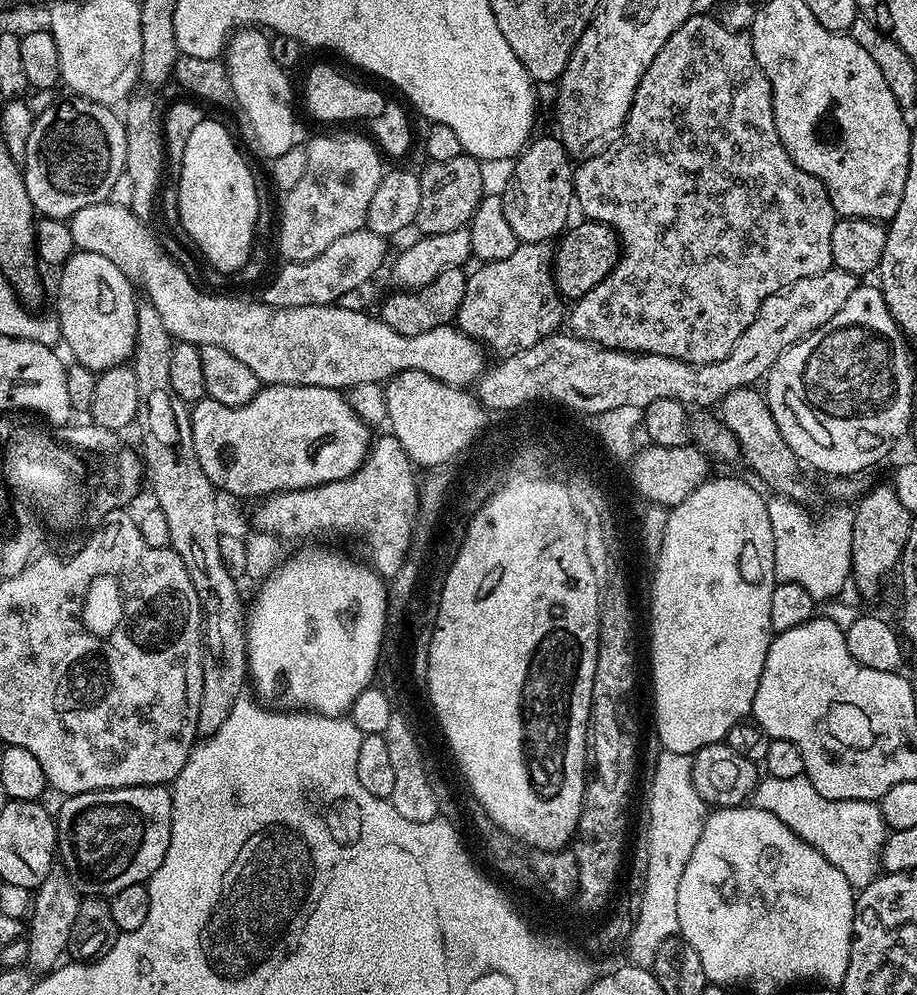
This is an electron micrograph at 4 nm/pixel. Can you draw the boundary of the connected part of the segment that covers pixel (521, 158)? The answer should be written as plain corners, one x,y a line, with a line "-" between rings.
555,135
538,136
515,157
516,169
512,172
508,192
503,193
506,222
510,222
510,228
514,230
514,234
520,239
521,244
555,241
569,227
568,211
574,208
573,161

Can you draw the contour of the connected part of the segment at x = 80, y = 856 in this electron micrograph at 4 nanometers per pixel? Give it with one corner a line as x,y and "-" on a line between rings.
147,784
141,788
102,788
99,792
85,792
82,796
67,797
65,805
57,816
56,847
58,860
67,877
76,887
77,893
84,898
111,898
118,890
126,890
126,886
134,886
151,880
153,874
162,866
162,858
166,858
166,850
170,846
170,830
172,829
172,793
167,787
159,784

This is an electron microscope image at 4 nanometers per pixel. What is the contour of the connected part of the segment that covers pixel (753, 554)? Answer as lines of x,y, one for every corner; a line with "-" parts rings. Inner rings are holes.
715,476
702,481
683,502
669,511
661,552
654,560
656,573
652,576
652,700
656,703
656,736
663,751
675,752
680,758
691,757
700,748
721,743
730,729
751,713
754,694
758,694
758,682
762,678
762,666
766,666
766,654
774,635
770,626
770,597
774,594
778,577
774,566
774,532
769,501
760,497
758,489
751,488
736,476

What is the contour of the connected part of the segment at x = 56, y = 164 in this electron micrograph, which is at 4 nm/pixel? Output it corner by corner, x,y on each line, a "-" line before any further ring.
76,98
73,101
73,104
62,105
48,125
33,123
32,137
22,161
26,194
30,194
30,202
41,217
53,220
67,221
86,206
105,203
111,197
114,182
126,168
124,155
128,131
124,129
123,119
117,113
115,116
111,107
95,104
92,100

